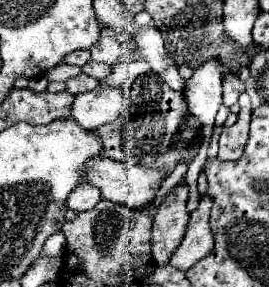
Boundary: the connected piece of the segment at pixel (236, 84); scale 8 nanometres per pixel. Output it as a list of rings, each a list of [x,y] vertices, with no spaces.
[[[225,74],[223,76],[223,102],[227,106],[233,106],[243,92],[245,92],[245,82],[243,80],[239,80],[235,74]]]

